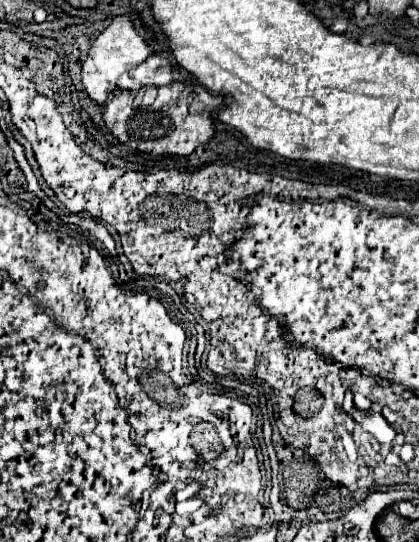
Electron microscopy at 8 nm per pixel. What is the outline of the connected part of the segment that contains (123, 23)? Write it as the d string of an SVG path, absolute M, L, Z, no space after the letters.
M116 16L112 18L112 24L94 40L92 48L88 50L88 56L82 64L82 84L84 84L84 92L86 96L94 102L94 104L102 104L102 100L106 100L108 90L116 88L116 80L122 72L136 68L138 64L142 64L148 56L152 54L152 48L136 34L132 22L128 16Z

